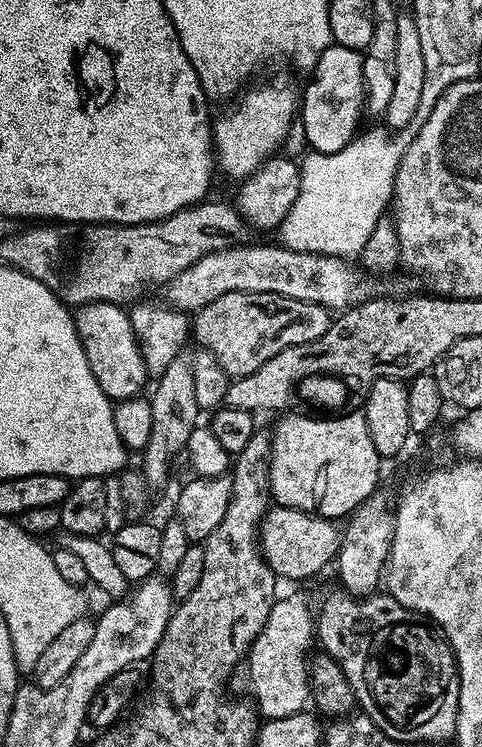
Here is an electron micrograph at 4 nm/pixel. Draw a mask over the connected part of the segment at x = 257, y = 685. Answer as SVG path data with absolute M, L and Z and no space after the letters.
M300 596L277 599L266 626L256 635L246 657L248 684L252 687L251 699L264 720L286 718L295 712L305 711L307 704L304 703L310 700L310 664L306 657L311 644L314 644L313 609L311 612Z

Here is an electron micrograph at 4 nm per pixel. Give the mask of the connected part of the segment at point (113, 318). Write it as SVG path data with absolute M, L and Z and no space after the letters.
M91 300L75 309L74 319L86 362L90 362L90 370L98 386L102 386L104 395L113 402L141 395L145 391L144 383L149 383L150 377L142 362L140 347L134 338L134 326L130 326L127 311L108 300Z

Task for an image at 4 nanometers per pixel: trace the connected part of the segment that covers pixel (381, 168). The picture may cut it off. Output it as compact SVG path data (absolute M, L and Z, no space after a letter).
M387 127L372 128L369 132L361 131L346 147L337 152L309 151L303 157L300 167L301 188L297 200L290 206L283 224L278 228L283 247L299 252L317 252L327 256L341 258L359 257L366 246L366 238L370 238L370 230L385 215L387 206L394 196L396 171L400 165L401 145L396 145L388 135Z

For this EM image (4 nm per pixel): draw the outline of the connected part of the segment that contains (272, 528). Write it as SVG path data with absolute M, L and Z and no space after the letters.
M272 506L260 523L260 551L281 581L304 580L307 576L318 575L328 563L331 565L337 559L342 532L336 527L333 521L325 520L323 516Z

